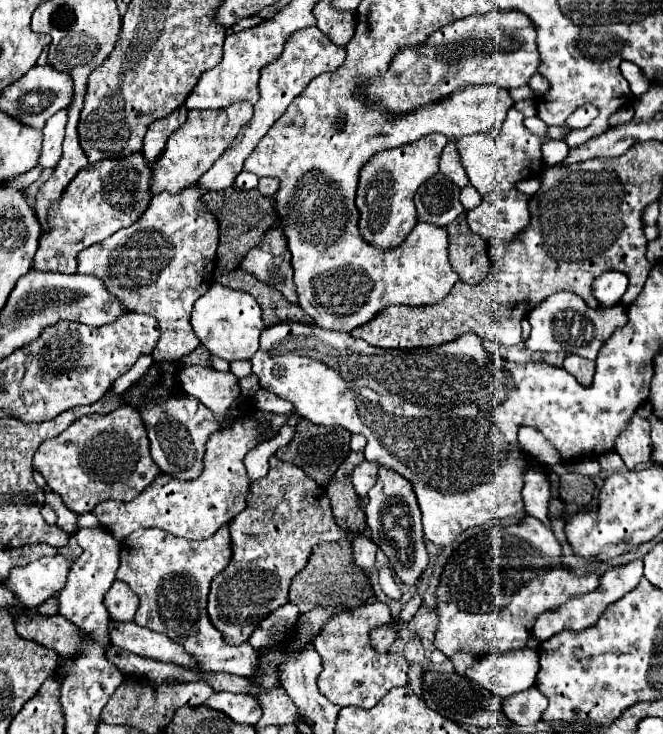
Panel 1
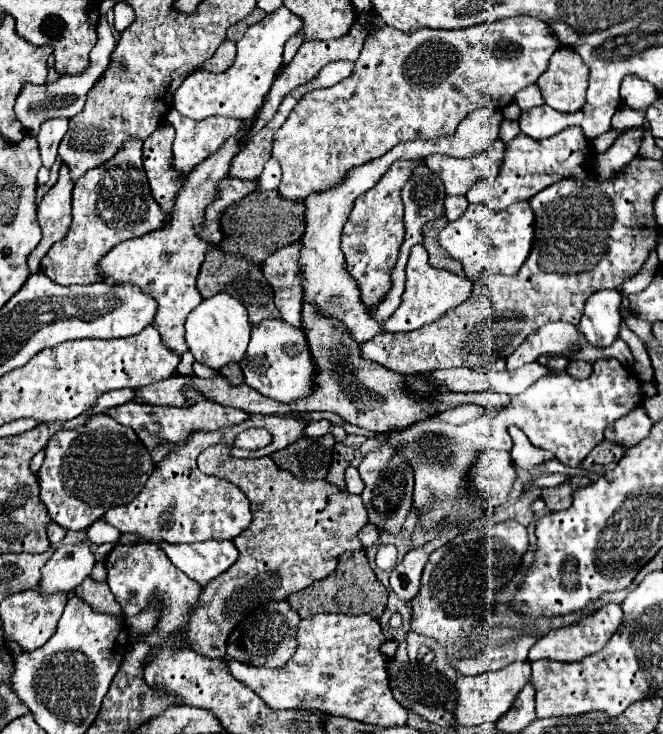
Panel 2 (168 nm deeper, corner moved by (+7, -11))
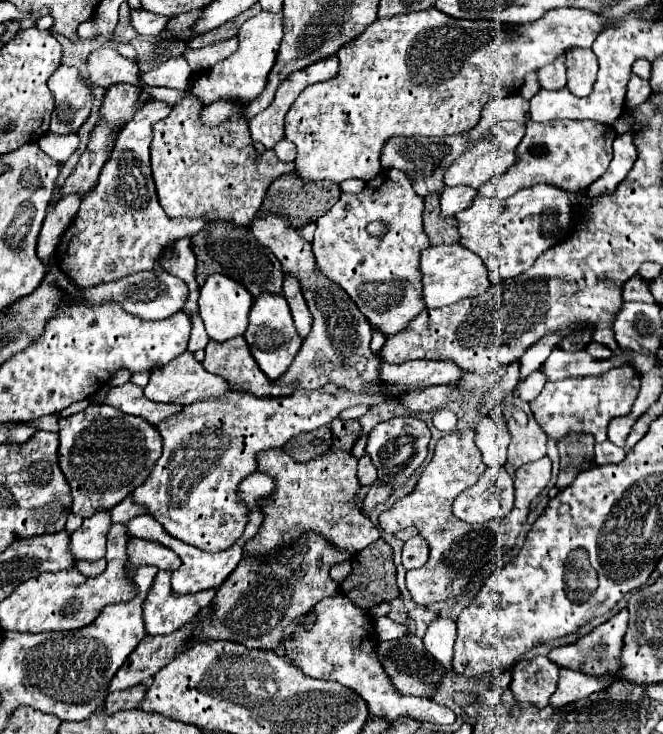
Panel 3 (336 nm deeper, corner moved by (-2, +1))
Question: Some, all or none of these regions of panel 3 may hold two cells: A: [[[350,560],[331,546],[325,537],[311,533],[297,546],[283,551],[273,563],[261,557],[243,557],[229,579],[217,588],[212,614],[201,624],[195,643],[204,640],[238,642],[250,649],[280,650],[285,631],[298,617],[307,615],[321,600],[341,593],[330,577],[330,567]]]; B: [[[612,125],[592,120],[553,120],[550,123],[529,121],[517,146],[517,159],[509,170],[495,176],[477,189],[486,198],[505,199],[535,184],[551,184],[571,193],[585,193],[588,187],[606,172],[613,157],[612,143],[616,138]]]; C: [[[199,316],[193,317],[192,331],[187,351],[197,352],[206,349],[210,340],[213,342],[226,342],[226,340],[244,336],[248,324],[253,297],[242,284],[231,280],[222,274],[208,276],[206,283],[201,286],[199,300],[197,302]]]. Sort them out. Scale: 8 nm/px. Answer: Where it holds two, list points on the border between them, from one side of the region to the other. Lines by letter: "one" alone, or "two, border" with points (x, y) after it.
A: one
B: one
C: two, border (199, 315), (205, 332), (210, 339)

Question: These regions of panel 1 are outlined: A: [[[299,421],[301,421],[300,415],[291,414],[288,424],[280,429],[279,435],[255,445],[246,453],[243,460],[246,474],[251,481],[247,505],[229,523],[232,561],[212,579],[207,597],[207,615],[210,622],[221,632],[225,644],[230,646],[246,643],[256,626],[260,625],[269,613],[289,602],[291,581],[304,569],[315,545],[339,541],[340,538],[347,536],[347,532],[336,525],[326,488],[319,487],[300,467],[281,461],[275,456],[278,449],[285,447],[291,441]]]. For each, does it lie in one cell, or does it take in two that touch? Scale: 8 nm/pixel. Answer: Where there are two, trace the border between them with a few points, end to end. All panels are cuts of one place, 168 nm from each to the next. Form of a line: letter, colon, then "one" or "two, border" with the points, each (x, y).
A: two, border (274, 456), (268, 461), (267, 473), (262, 478), (251, 483)

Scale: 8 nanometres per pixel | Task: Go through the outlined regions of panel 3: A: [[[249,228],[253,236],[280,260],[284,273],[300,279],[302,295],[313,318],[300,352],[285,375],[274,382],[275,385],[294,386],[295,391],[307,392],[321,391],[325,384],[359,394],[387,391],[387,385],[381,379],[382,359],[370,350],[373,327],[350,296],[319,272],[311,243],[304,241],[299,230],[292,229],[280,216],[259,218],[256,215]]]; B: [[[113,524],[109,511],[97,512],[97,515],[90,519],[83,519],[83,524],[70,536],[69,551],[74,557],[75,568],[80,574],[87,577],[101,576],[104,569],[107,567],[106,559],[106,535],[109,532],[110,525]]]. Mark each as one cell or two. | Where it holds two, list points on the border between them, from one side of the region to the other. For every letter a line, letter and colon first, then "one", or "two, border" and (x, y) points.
A: one
B: two, border (104, 559), (100, 558), (93, 561), (78, 560), (75, 563)

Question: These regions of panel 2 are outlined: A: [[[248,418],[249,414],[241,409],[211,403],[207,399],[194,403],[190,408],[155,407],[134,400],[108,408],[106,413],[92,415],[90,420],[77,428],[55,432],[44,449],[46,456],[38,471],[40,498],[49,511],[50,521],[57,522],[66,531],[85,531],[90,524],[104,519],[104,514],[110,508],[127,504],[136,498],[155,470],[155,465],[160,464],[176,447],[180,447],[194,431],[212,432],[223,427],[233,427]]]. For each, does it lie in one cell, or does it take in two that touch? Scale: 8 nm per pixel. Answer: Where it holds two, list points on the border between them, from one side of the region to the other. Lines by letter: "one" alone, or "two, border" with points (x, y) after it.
A: two, border (105, 413), (122, 425), (130, 427), (156, 464)

